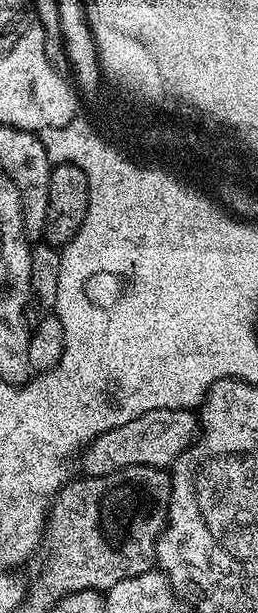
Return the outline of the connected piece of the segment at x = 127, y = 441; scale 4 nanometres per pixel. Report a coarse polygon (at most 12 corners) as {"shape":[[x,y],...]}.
{"shape":[[151,409],[96,435],[86,476],[168,468],[198,434],[192,410]]}

